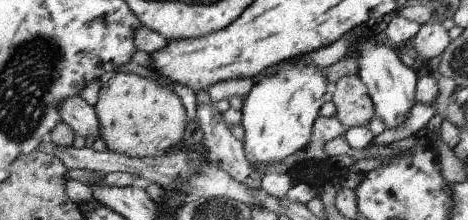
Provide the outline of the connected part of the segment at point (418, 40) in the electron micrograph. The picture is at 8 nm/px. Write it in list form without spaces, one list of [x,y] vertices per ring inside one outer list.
[[[425,22],[411,38],[412,48],[416,52],[416,61],[421,65],[427,65],[429,60],[438,56],[450,42],[447,30],[438,22]]]

